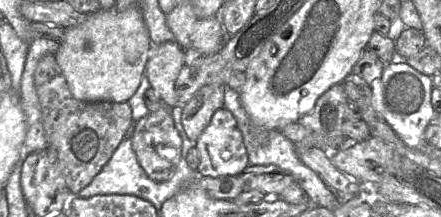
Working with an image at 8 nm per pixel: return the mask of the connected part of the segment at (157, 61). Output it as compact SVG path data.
M176 41L153 46L145 66L144 75L163 103L171 108L184 107L175 92L175 81L184 65L185 50Z

